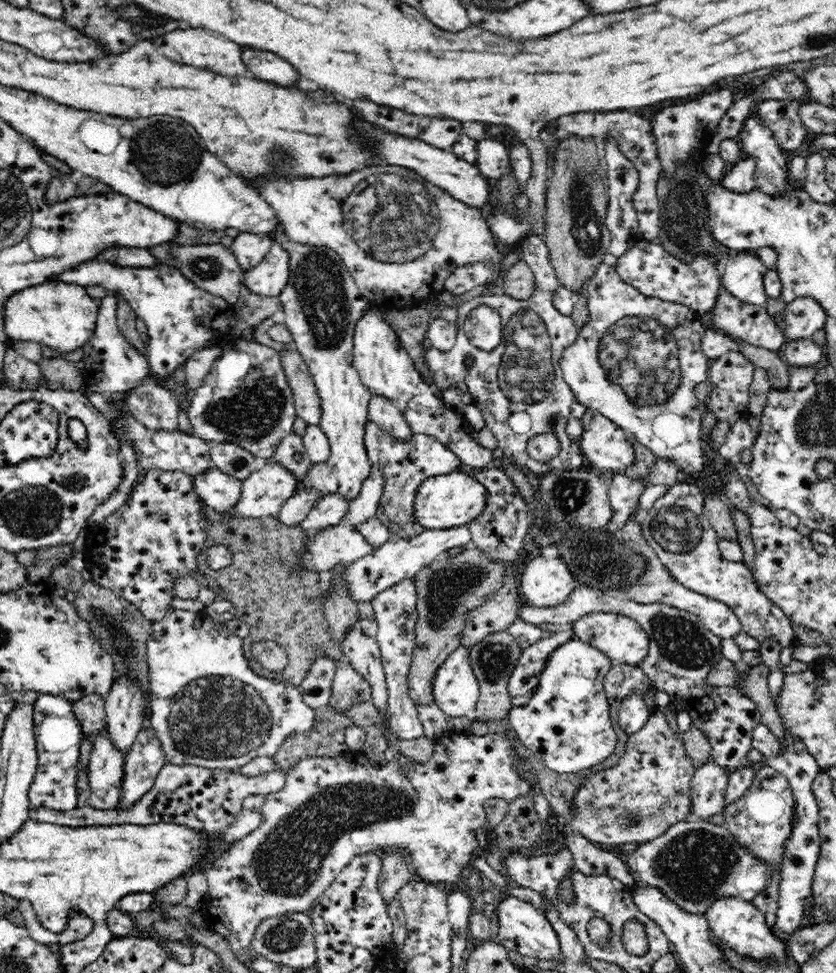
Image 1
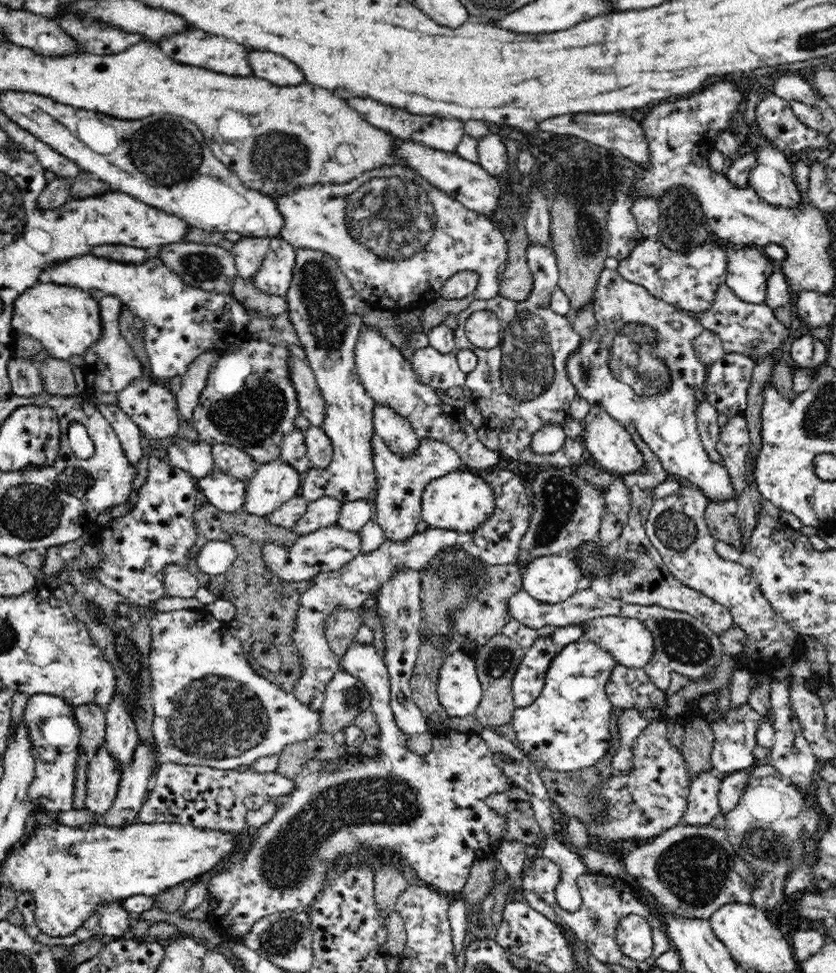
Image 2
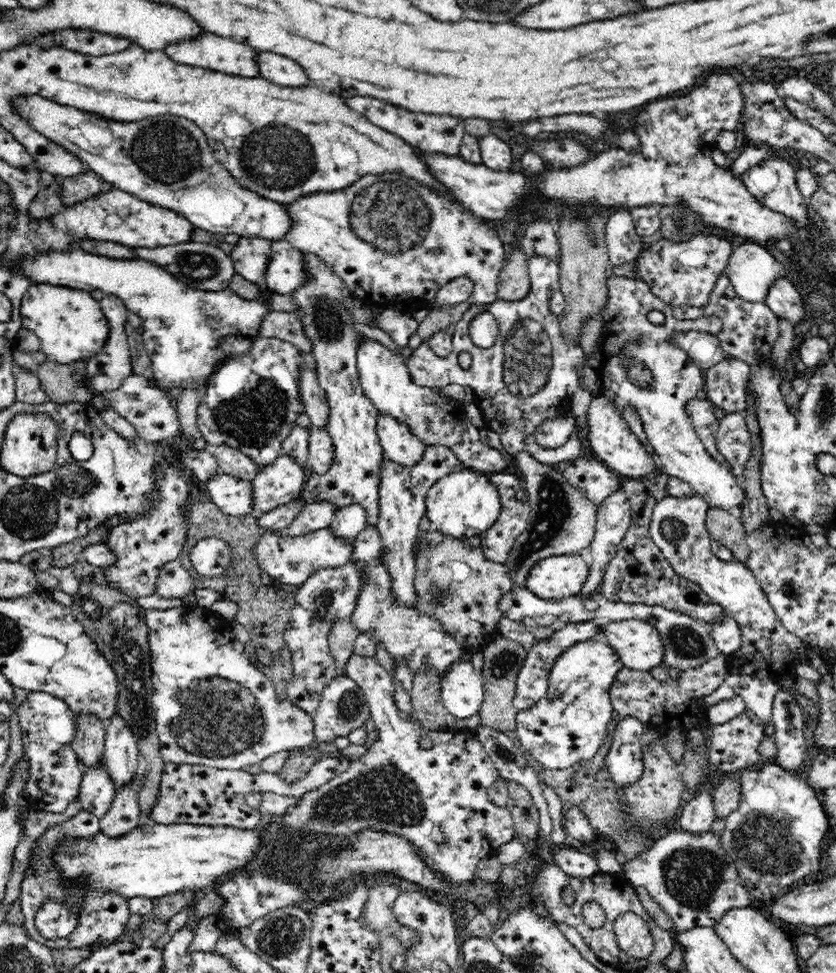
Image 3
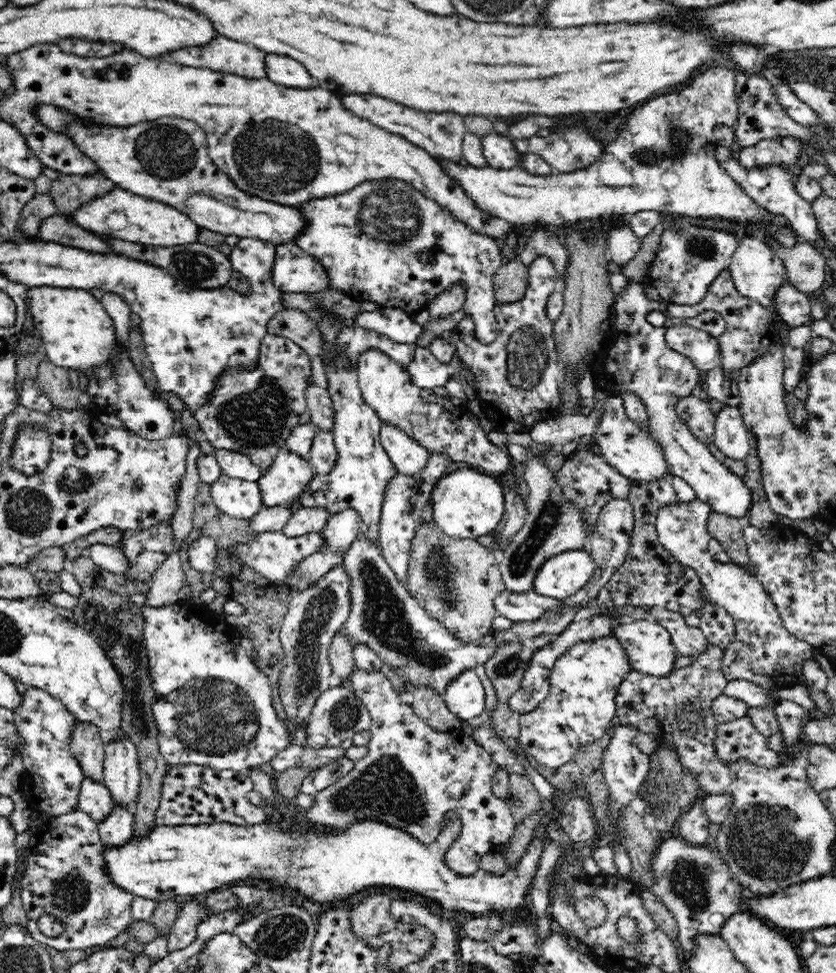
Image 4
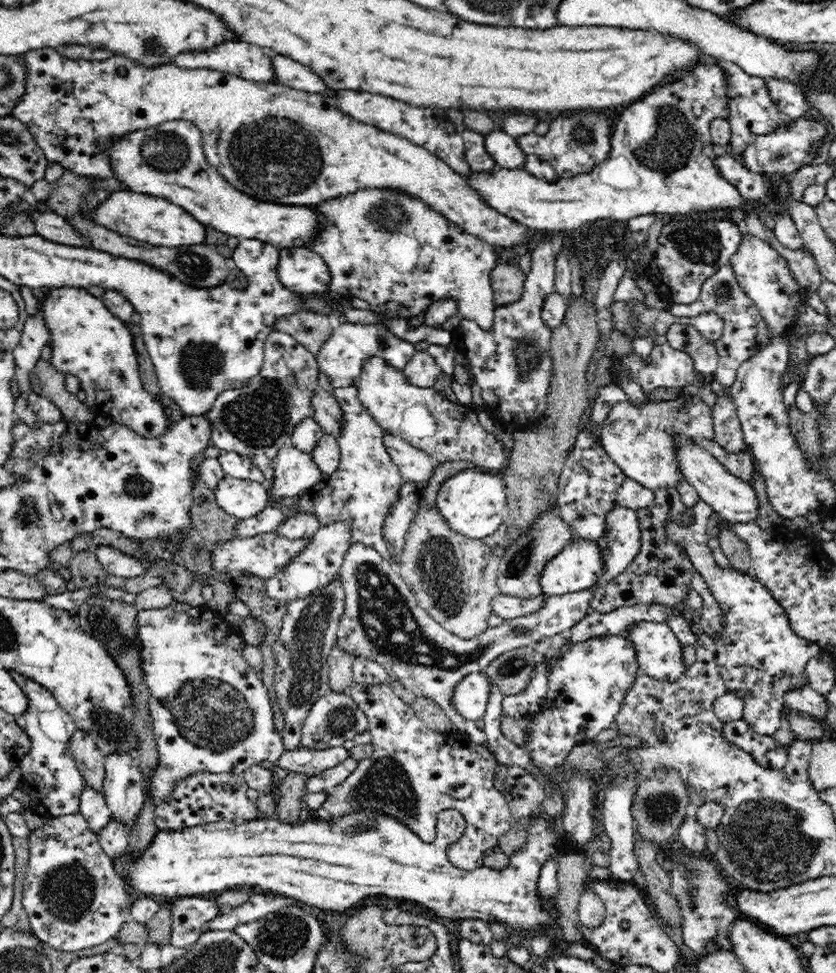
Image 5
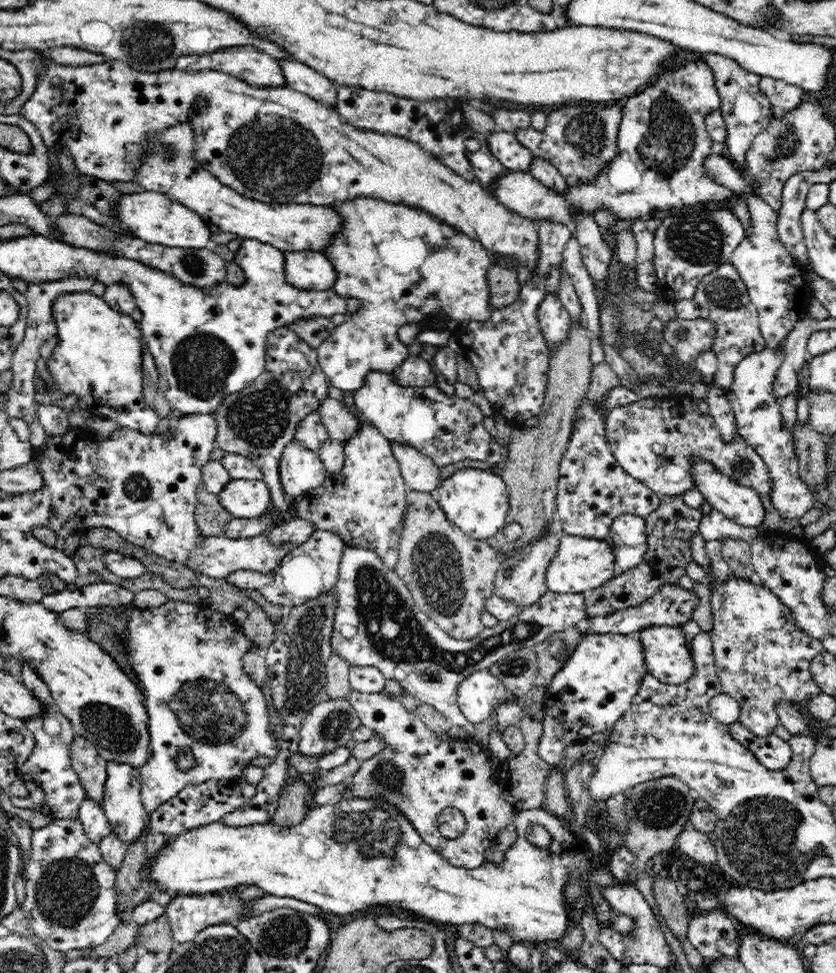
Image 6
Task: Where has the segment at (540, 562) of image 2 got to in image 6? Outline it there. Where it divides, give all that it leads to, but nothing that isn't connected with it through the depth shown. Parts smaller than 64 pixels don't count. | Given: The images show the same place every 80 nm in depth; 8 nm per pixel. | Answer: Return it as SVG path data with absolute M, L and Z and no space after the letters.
M566 535L560 539L558 552L547 568L547 590L556 594L587 593L599 586L605 585L616 576L615 550L598 538L582 538L581 536Z

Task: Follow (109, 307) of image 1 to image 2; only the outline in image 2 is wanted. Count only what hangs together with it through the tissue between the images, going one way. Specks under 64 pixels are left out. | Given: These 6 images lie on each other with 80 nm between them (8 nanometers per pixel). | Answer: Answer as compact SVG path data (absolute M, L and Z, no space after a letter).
M105 295L99 301L99 306L101 326L103 327L102 336L90 350L83 353L84 364L81 366L82 379L85 382L86 394L88 395L102 392L120 392L132 380L144 375L140 361L136 359L132 348L120 333L119 319L122 308L124 308L123 303L117 297Z

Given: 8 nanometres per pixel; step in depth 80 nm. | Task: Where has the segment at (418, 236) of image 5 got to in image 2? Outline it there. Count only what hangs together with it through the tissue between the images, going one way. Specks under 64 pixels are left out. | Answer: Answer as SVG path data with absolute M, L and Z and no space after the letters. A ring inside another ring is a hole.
M410 167L372 169L339 185L307 186L276 196L273 201L284 219L278 236L296 249L317 250L332 257L356 293L374 309L398 313L424 310L446 281L464 271L478 275L478 289L473 293L476 300L492 300L499 295L500 275L508 258L503 232L486 215L468 210ZM476 313L465 325L465 334L473 346L491 350L500 345L501 322L494 314Z

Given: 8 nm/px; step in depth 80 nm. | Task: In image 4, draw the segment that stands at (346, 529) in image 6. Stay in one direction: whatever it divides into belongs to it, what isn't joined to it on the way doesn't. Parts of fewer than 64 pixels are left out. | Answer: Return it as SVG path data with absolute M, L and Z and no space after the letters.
M334 360L324 364L327 391L334 406L333 437L337 448L334 468L325 475L316 473L306 490L298 498L298 506L326 509L330 516L346 509L356 509L360 517L360 533L357 538L368 539L379 546L379 522L381 508L391 478L397 470L382 446L379 430L384 424L366 404L358 386L357 367L340 368L344 361Z

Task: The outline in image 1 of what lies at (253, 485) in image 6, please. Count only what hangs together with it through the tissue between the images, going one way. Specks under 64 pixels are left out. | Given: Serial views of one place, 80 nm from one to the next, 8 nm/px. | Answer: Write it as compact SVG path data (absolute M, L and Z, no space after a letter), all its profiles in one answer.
M214 466L199 476L193 477L193 482L195 494L217 511L229 511L234 508L239 502L243 488L243 481Z

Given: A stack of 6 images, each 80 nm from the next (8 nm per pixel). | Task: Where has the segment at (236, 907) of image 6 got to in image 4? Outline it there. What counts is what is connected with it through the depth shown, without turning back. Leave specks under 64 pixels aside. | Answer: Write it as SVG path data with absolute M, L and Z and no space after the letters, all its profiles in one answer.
M197 900L188 904L181 904L180 911L177 912L178 920L174 922L174 928L171 928L167 937L167 949L169 952L182 950L195 940L197 926L200 924L200 914L204 912L204 904Z

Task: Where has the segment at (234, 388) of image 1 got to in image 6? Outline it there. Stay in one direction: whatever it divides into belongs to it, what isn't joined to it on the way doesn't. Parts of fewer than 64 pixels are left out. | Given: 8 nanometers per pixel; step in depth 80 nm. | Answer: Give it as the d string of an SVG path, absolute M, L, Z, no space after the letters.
M287 327L274 330L267 339L265 354L265 369L255 381L238 392L227 394L221 406L213 413L216 419L217 446L227 453L240 454L249 458L256 466L260 467L263 481L267 483L271 492L271 502L276 510L286 512L290 504L294 504L294 498L283 492L279 477L279 462L284 447L295 438L295 432L299 422L308 414L313 414L319 409L320 403L328 397L327 376L319 365L317 350L310 347L304 339L299 339L296 332Z

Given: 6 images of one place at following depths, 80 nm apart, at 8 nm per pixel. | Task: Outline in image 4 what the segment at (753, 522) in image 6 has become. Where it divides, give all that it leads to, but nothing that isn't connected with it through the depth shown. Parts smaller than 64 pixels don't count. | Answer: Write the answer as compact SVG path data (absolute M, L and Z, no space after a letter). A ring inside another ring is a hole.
M628 282L624 292L616 296L612 309L614 316L607 321L612 324L612 328L608 329L608 346L602 353L597 352L591 361L596 374L596 385L612 397L618 397L622 392L632 392L638 396L646 407L651 434L663 445L671 478L680 476L686 480L695 490L697 498L711 506L712 512L744 521L751 508L751 490L738 475L724 466L703 442L696 439L675 410L680 398L692 395L692 390L702 385L703 373L687 356L671 350L665 340L666 330L675 323L687 324L718 339L725 332L725 322L720 314L713 311L702 312L686 321L677 321L669 314L667 306L663 301L650 300L644 284ZM652 311L660 311L666 316L667 320L661 328L647 322L647 316Z

